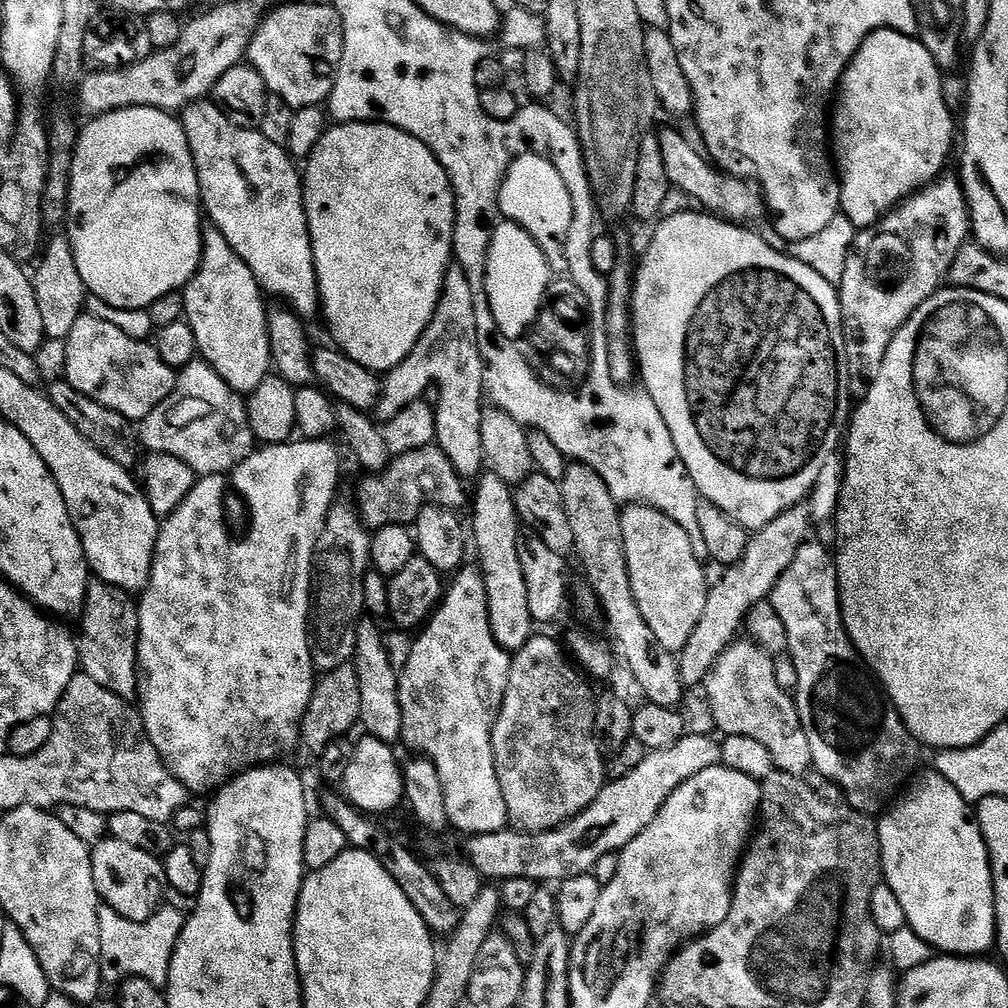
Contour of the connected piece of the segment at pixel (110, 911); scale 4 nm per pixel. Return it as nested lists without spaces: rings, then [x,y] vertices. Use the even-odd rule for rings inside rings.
[[[101,907],[100,975],[113,986],[132,978],[145,979],[154,987],[163,989],[168,982],[174,946],[184,929],[185,913],[176,908],[161,907],[146,922],[134,922],[119,916],[113,908]]]

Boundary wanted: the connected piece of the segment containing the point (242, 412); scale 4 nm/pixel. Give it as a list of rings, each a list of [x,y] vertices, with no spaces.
[[[199,358],[190,361],[185,368],[179,369],[176,389],[146,419],[139,421],[138,440],[143,447],[145,444],[149,448],[149,453],[170,454],[186,462],[186,466],[190,466],[200,478],[231,473],[232,469],[238,467],[254,451],[254,437],[248,421],[245,397],[230,386],[226,386],[220,375]]]

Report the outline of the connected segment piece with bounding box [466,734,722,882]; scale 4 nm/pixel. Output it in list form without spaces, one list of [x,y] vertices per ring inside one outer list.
[[[685,734],[674,746],[657,752],[648,752],[641,764],[633,763],[624,777],[609,779],[604,789],[582,810],[559,828],[548,832],[522,832],[505,830],[494,834],[468,836],[466,858],[488,882],[503,882],[510,878],[526,878],[537,882],[556,880],[563,882],[570,878],[589,875],[595,869],[598,858],[606,854],[619,854],[642,830],[656,820],[664,803],[694,774],[713,768],[721,763],[720,744],[708,736]]]

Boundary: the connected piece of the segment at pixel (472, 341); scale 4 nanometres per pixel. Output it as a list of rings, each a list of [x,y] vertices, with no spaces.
[[[449,267],[440,301],[434,310],[434,318],[411,354],[411,359],[416,360],[416,368],[405,367],[399,373],[401,386],[408,392],[416,391],[412,392],[416,394],[424,394],[432,380],[436,380],[436,388],[440,391],[440,405],[437,403],[434,408],[436,440],[462,478],[479,477],[485,467],[480,427],[486,408],[486,360],[483,355],[480,357],[480,348],[476,345],[476,326],[478,319],[474,310],[474,290],[470,286],[470,278],[463,268]]]

